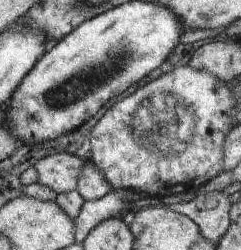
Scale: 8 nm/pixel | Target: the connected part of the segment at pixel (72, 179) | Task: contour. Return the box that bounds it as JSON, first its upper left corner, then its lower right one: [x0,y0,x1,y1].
[33,152,85,194]

